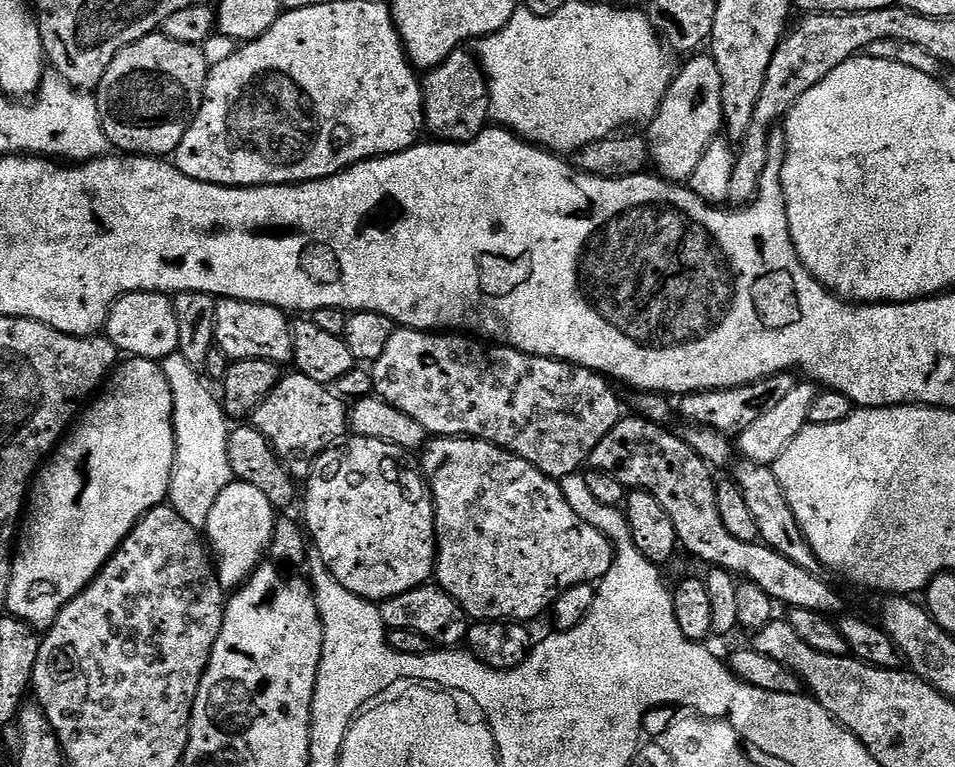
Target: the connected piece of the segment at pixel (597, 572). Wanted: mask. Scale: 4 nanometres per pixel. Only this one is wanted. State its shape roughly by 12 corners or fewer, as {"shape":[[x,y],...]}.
{"shape":[[429,439],[434,580],[529,622],[614,545],[485,440]]}

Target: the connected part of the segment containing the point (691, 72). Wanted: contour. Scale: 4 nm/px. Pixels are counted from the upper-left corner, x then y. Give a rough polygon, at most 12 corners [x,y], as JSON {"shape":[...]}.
{"shape":[[708,54],[685,60],[646,128],[661,180],[688,181],[724,126]]}

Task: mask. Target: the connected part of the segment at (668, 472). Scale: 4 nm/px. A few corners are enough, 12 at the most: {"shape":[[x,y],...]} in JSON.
{"shape":[[623,417],[587,465],[648,492],[679,547],[789,609],[843,613],[823,575],[718,514],[713,469],[677,433]]}

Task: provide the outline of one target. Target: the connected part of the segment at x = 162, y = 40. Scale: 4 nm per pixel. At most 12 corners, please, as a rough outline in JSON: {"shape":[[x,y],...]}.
{"shape":[[153,34],[94,89],[124,154],[175,153],[204,100],[199,44]]}

